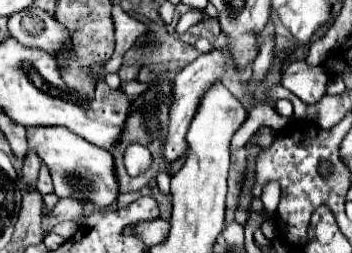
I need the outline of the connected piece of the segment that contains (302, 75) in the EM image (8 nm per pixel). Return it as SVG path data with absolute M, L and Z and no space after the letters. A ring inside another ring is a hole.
M291 61L289 65L283 65L279 83L297 95L303 103L311 105L325 95L329 83L329 67L325 63L311 67L305 61Z

